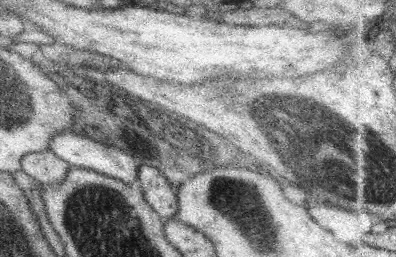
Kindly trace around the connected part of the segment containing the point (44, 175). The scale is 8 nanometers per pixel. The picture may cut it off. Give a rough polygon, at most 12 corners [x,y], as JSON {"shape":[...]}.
{"shape":[[47,149],[21,156],[37,183],[59,183],[70,165]]}

